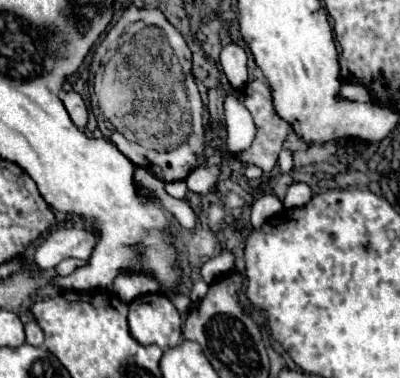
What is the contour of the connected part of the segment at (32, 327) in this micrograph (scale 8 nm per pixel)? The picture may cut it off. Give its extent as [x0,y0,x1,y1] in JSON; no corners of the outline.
[24,320,44,347]

